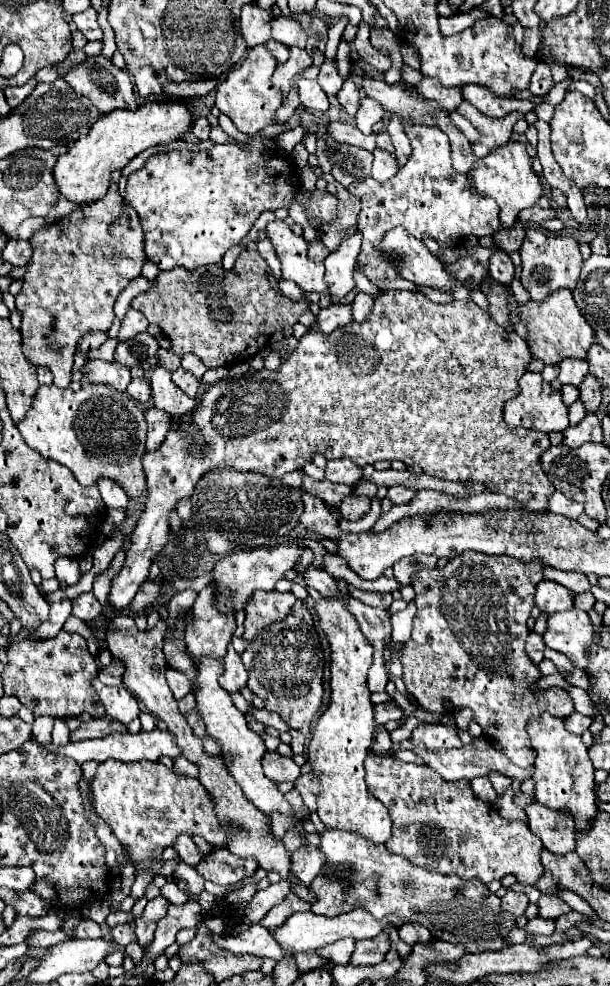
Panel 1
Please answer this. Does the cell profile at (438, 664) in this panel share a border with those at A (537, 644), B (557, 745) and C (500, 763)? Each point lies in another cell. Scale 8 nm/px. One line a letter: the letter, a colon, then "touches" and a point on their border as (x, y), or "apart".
A: touches (526, 650)
B: touches (529, 735)
C: touches (513, 763)

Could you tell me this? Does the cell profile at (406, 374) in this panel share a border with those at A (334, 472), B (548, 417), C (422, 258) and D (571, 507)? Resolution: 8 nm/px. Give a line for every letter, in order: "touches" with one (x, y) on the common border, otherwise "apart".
A: touches (348, 459)
B: touches (519, 426)
C: touches (462, 300)
D: touches (548, 500)

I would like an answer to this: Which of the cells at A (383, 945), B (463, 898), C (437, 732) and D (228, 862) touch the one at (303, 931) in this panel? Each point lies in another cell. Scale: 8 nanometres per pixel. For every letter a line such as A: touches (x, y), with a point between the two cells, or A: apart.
A: touches (378, 934)
B: touches (375, 917)
C: apart
D: apart

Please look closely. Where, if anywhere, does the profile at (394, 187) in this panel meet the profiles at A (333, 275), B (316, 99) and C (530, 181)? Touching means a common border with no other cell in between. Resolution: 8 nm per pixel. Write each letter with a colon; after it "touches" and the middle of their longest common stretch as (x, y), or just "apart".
A: touches (361, 242)
B: apart
C: touches (486, 196)

